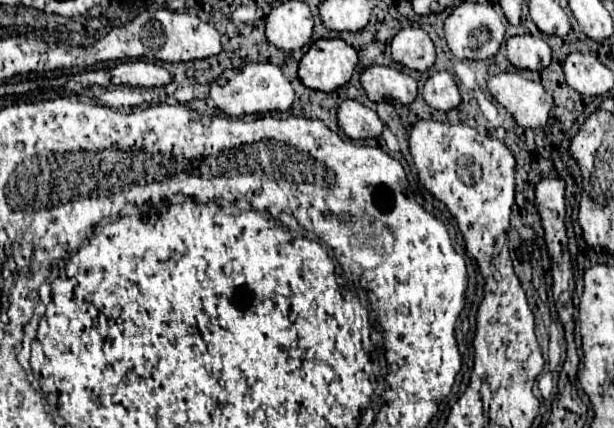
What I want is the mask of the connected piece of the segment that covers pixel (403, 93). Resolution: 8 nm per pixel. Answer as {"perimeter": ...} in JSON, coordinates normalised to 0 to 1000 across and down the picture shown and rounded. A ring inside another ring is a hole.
{"perimeter":[[[594,157],[594,166],[588,171],[588,199],[604,236],[640,236],[666,245],[679,227],[679,189],[643,157]]]}

